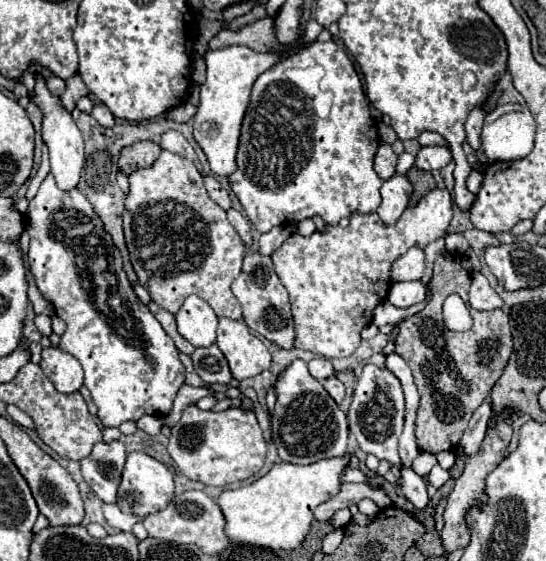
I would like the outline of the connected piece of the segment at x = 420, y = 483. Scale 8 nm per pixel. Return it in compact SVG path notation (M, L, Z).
M401 448L399 450L399 456L403 460L403 468L401 468L401 476L399 476L399 492L401 496L405 496L415 508L425 508L427 502L429 502L429 496L427 496L427 484L421 476L417 476L413 470L411 470L411 462L413 458L409 456L409 452L405 452L407 448Z

